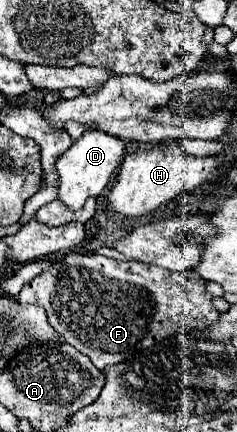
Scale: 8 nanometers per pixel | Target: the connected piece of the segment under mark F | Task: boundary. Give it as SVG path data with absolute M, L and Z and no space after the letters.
M67 254L47 272L27 282L17 300L23 306L37 304L45 308L47 320L59 338L75 346L81 354L89 356L99 370L105 370L105 366L127 360L137 350L149 348L173 334L191 334L195 330L207 330L213 326L219 320L219 312L215 310L211 298L213 296L207 290L205 280L193 270L171 272L161 270L161 266L145 266L141 262L119 262L93 254Z

